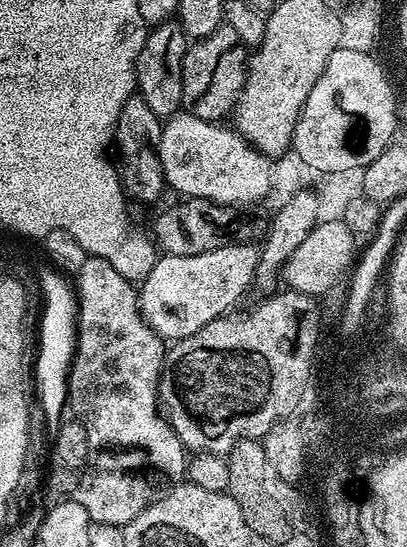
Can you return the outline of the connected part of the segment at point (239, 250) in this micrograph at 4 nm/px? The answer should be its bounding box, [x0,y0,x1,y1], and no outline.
[137,243,260,342]

